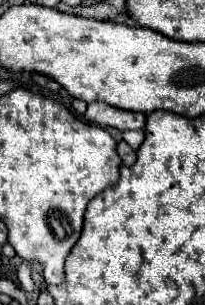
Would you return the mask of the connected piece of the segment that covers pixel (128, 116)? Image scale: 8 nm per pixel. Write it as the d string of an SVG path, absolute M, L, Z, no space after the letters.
M90 103L84 117L100 127L114 127L118 131L144 129L144 125L146 125L144 113L124 111L124 109L116 109L112 105L104 105L104 103Z

